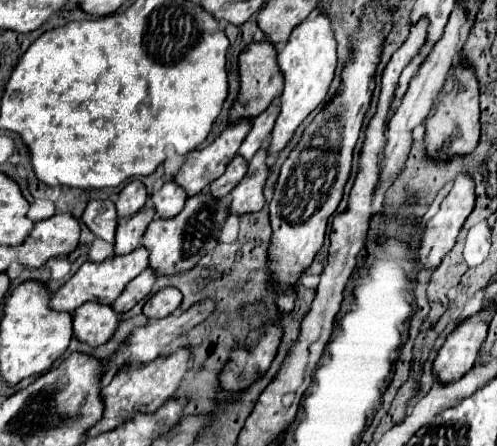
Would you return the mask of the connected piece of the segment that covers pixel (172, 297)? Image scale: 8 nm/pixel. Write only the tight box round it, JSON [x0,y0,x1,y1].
[143,287,181,319]

